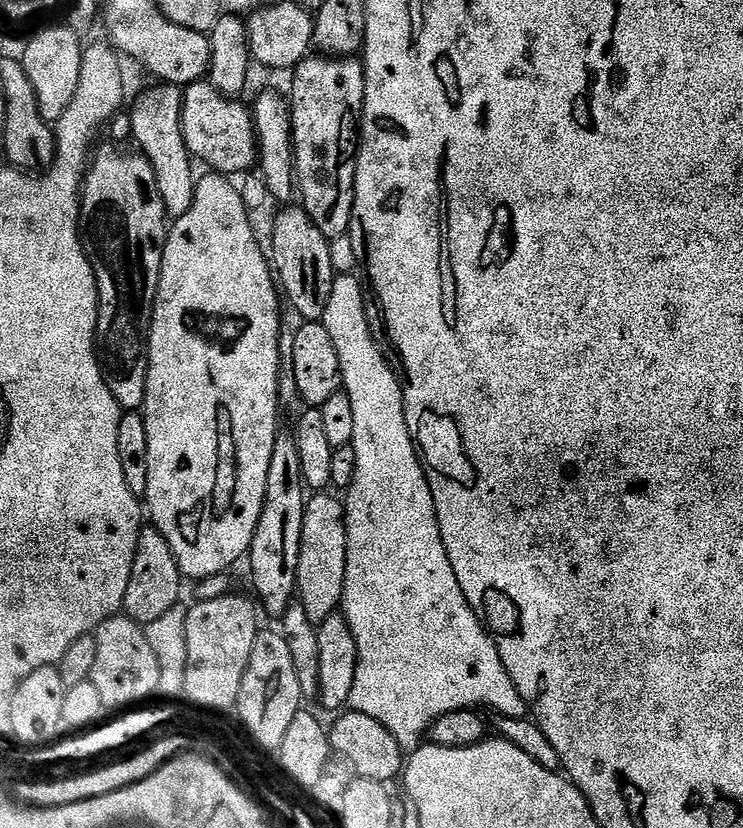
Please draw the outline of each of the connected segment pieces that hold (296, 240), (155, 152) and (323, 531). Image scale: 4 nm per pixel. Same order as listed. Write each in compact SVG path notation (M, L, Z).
M284 206L280 213L276 216L276 221L270 224L273 236L273 254L270 257L270 264L273 269L278 272L281 282L279 287L282 289L283 295L292 305L291 311L304 322L320 322L323 321L326 314L326 302L330 302L330 290L332 284L336 281L338 269L332 265L332 248L329 237L322 234L322 230L318 230L316 223L310 218L310 214L305 212L303 207L288 208L292 206Z
M179 84L155 85L148 88L136 100L132 108L130 123L132 126L131 139L137 140L139 151L152 164L156 177L160 179L160 193L169 217L175 218L186 214L192 205L197 177L192 176L193 157L188 151L182 134L182 106L184 94Z
M312 494L307 497L302 518L302 542L298 550L298 574L296 594L315 625L337 615L344 599L346 582L346 546L348 545L348 521L346 508L328 494Z

